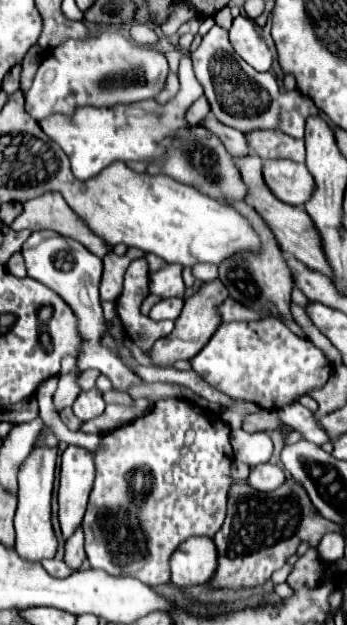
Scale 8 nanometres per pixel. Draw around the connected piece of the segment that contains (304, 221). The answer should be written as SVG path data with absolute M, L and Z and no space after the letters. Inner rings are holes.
M255 154L241 156L241 158L235 158L235 166L237 166L237 170L239 170L239 174L241 174L241 178L243 178L245 186L247 186L247 196L243 198L243 202L251 204L255 208L255 212L259 212L259 216L263 216L263 220L267 220L267 226L275 234L279 248L285 254L295 256L297 260L301 260L309 268L313 268L317 272L323 272L325 276L331 276L331 268L327 266L327 258L325 258L325 254L321 250L321 238L319 238L311 218L307 216L307 212L303 212L301 206L289 206L289 204L277 200L271 194L271 190L267 188L265 180L263 180L263 172L261 172L263 160L259 156L255 156Z

